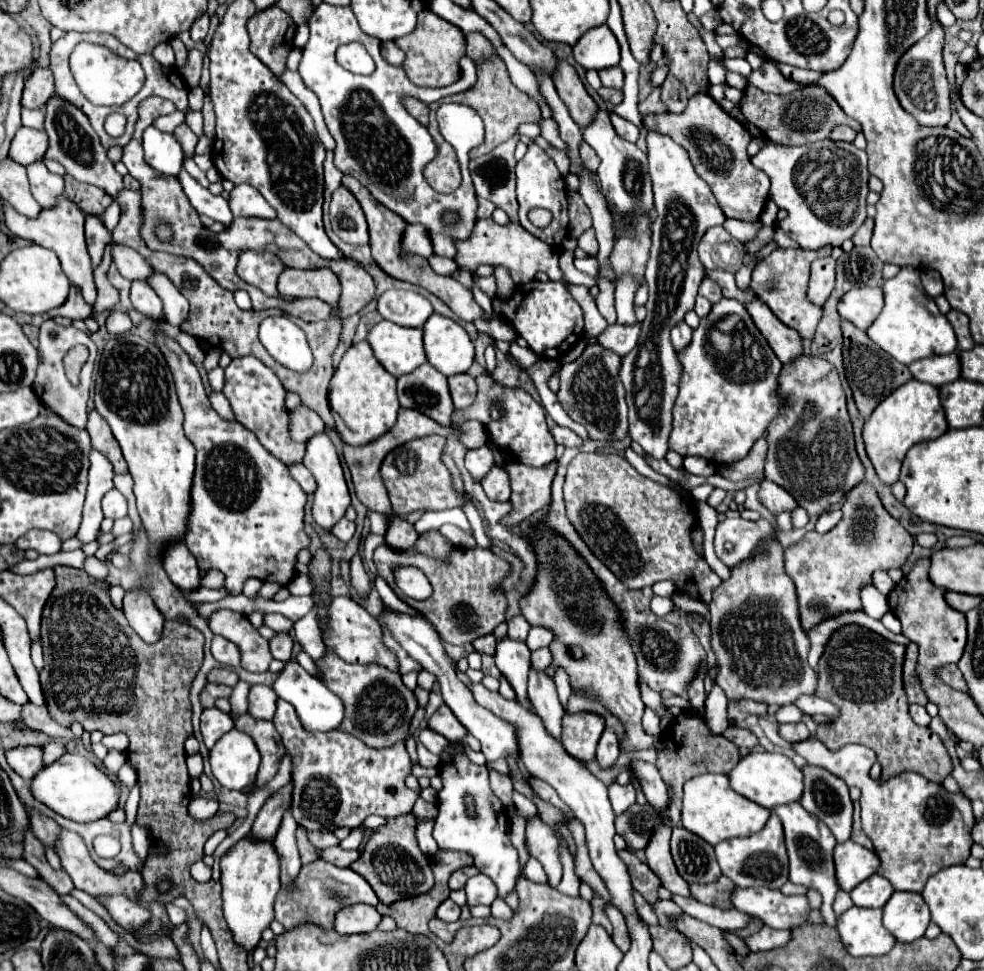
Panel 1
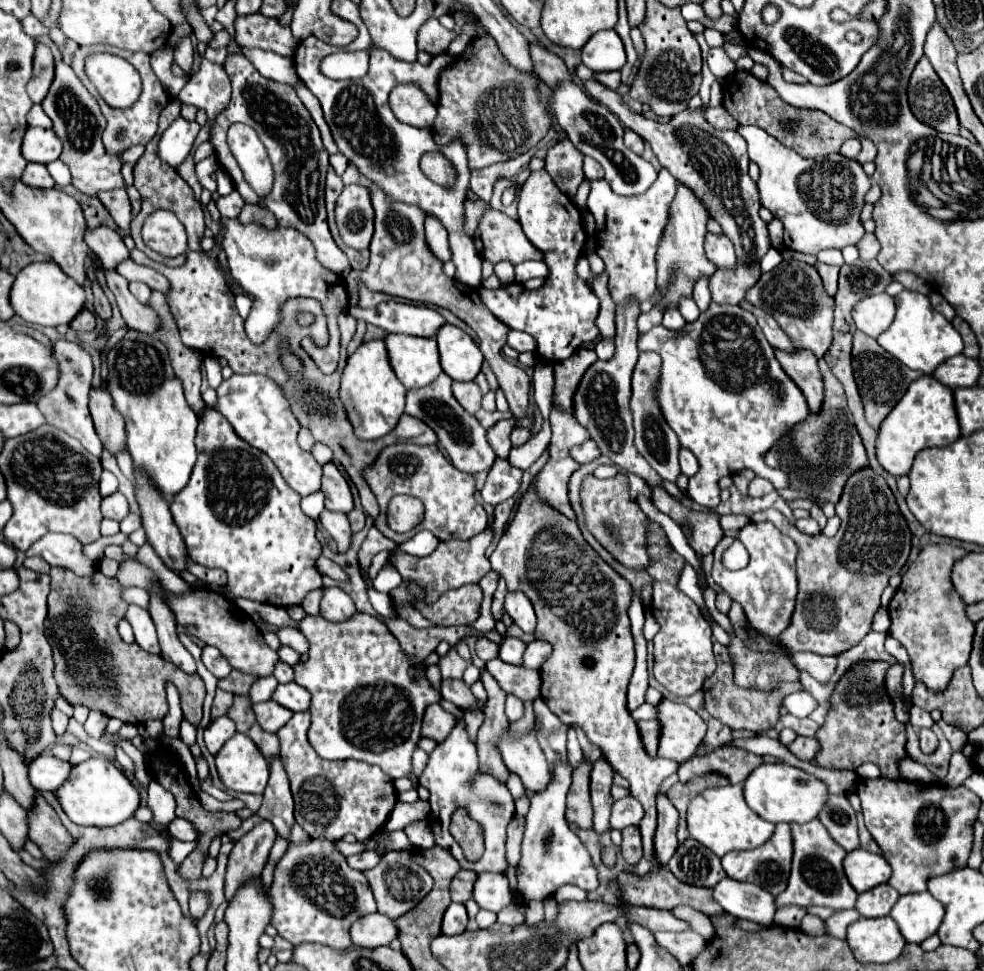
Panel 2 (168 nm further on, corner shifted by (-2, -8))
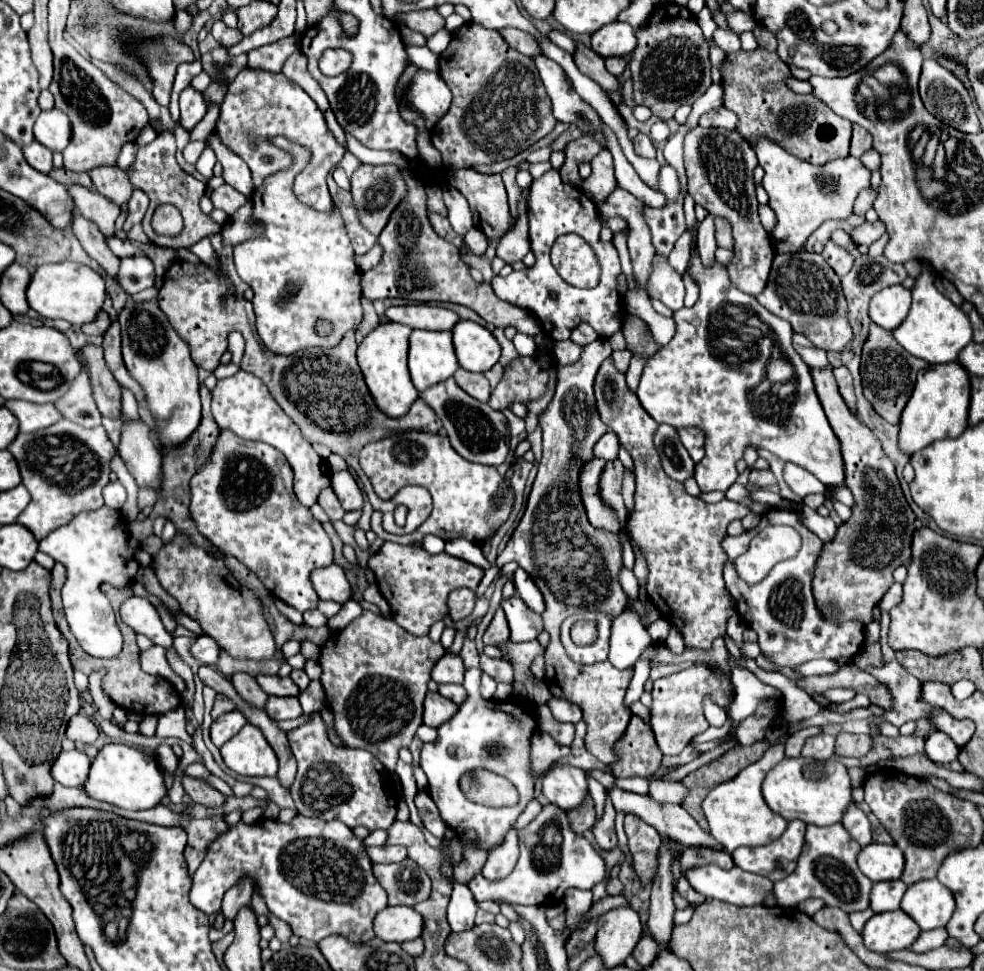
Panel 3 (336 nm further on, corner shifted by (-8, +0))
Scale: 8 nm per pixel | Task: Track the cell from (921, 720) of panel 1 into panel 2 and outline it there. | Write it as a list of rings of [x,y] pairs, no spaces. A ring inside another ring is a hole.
[[[928,727],[920,729],[920,747],[924,753],[932,753],[938,747],[938,739],[932,729],[928,729]]]

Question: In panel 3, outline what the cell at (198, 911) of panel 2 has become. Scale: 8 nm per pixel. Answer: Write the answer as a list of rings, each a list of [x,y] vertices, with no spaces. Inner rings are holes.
[[[296,815],[288,823],[264,817],[250,825],[238,821],[210,843],[198,871],[192,877],[194,885],[190,891],[190,901],[208,915],[218,913],[224,893],[244,879],[244,875],[254,883],[254,893],[262,895],[272,915],[286,921],[294,935],[316,943],[328,935],[342,935],[354,943],[370,941],[374,937],[372,921],[386,907],[386,891],[378,885],[372,873],[372,863],[366,855],[362,839],[358,839],[352,829],[338,819],[322,821],[318,817]]]

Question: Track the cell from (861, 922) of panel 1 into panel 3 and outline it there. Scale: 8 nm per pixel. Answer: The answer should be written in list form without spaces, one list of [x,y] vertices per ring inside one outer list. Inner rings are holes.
[[[902,909],[876,913],[866,923],[862,937],[864,945],[876,953],[908,949],[920,935],[920,927]]]

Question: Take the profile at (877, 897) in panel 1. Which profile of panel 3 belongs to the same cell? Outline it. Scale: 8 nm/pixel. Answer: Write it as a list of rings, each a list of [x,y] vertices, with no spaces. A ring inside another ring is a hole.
[[[896,879],[896,881],[880,881],[872,887],[870,895],[870,907],[874,913],[884,913],[884,911],[894,911],[900,907],[900,899],[906,891],[906,883]]]

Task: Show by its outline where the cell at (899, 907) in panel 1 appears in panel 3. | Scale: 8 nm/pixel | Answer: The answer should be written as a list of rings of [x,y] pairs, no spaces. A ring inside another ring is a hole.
[[[938,879],[910,885],[902,897],[902,909],[920,925],[922,931],[946,927],[954,913],[954,895]]]

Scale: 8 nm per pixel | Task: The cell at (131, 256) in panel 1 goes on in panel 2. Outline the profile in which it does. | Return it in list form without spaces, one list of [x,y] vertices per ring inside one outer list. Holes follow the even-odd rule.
[[[98,227],[94,231],[86,231],[86,245],[94,251],[94,255],[102,261],[104,269],[116,269],[118,263],[128,259],[128,249],[118,233],[110,227]]]

